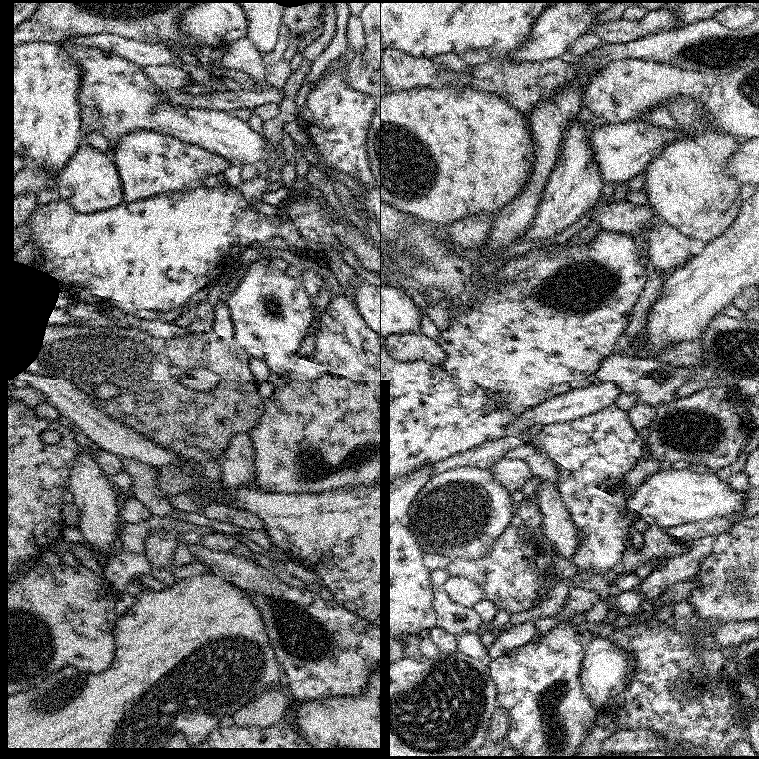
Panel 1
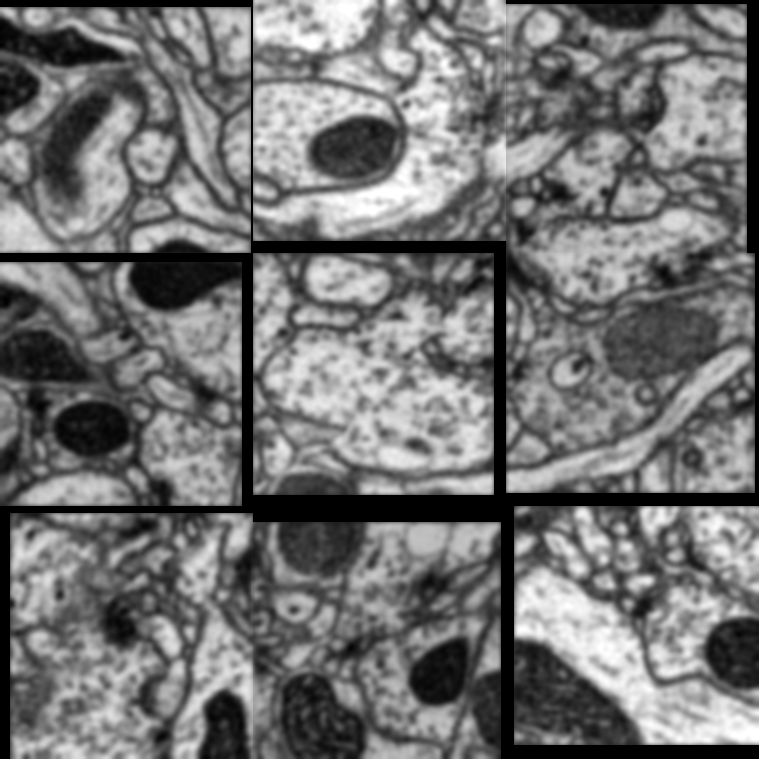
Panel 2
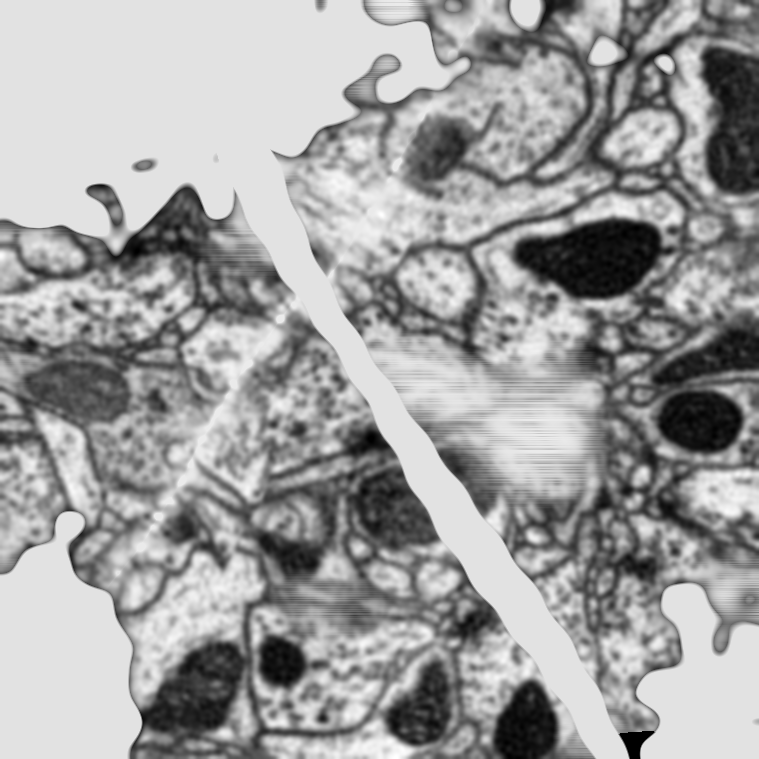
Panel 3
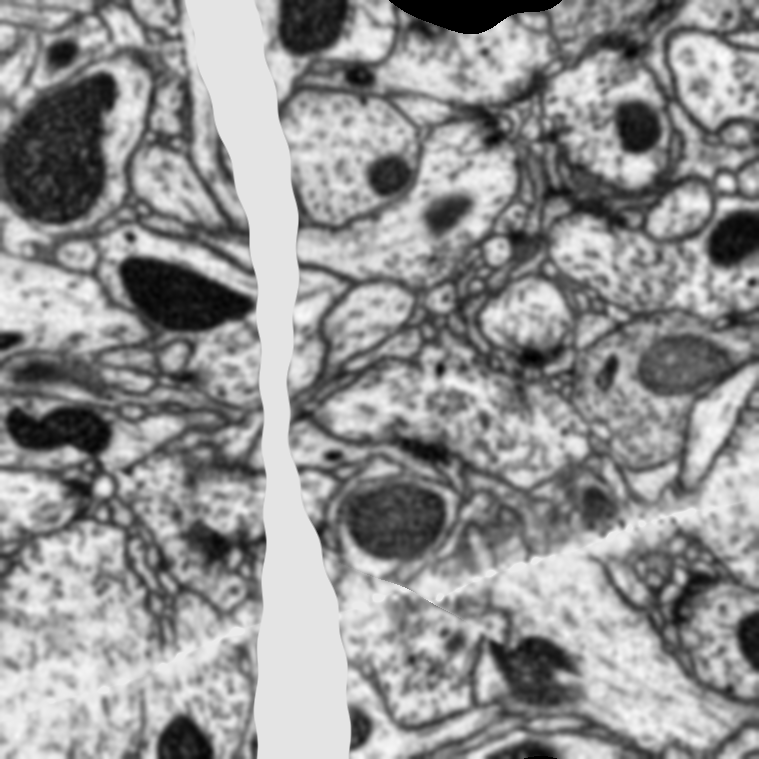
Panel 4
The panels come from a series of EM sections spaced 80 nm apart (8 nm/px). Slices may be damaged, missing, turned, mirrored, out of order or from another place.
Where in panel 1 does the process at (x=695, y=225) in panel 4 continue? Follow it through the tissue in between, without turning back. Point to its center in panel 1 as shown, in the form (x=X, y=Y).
(x=93, y=181)

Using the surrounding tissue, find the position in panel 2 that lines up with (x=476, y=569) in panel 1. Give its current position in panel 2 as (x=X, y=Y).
(x=291, y=588)

